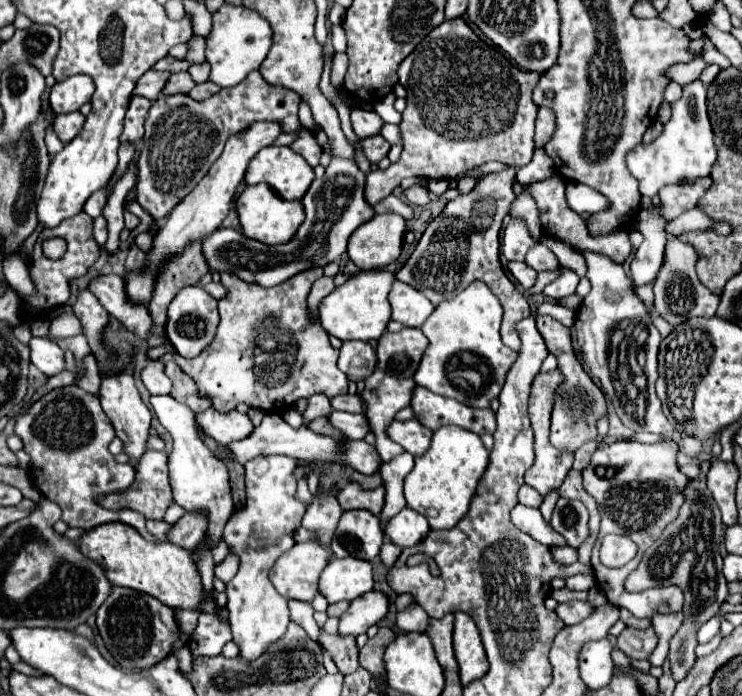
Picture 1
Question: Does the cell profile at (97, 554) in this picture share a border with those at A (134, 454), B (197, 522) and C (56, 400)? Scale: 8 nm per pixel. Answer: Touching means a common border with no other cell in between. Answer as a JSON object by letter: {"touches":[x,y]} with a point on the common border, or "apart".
{"A":"apart","B":{"touches":[179,546]},"C":{"touches":[129,525]}}

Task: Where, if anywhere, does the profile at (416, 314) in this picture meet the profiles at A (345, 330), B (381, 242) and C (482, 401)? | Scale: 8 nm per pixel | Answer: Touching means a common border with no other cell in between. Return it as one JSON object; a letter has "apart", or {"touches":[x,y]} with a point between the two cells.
{"A":{"touches":[388,299]},"B":"apart","C":{"touches":[428,317]}}

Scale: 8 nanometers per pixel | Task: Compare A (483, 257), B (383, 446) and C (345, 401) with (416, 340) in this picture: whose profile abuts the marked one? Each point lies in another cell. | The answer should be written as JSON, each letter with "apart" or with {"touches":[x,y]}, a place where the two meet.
{"A":"apart","B":{"touches":[392,375]},"C":"apart"}

